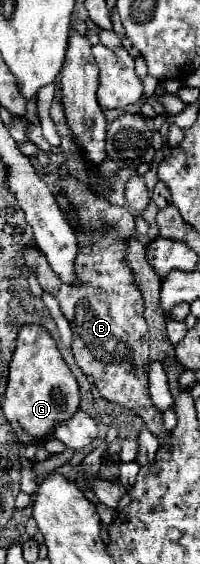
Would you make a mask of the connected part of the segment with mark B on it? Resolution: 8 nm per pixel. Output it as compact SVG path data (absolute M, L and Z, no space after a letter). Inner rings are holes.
M74 177L62 179L62 191L68 195L70 203L78 211L80 225L84 229L82 233L78 233L80 253L76 257L76 275L82 277L82 281L86 285L82 285L80 289L72 289L70 285L64 285L60 281L60 277L56 277L56 273L52 273L52 269L48 269L48 261L38 249L26 249L26 261L28 261L30 269L36 273L42 289L50 291L60 301L60 309L62 309L64 317L70 321L70 327L74 333L72 355L74 355L78 367L94 379L102 397L132 409L138 417L144 419L144 423L148 425L148 431L158 439L160 447L170 447L172 439L170 439L170 431L164 427L162 411L158 411L152 405L150 393L148 393L148 363L150 363L150 359L148 359L148 327L144 321L144 305L140 301L140 291L132 283L132 273L128 273L128 265L124 265L124 261L120 261L120 253L124 253L124 243L120 241L120 237L132 237L134 235L134 217L124 207L110 205L104 197L96 197L90 187L86 187L84 183L80 183ZM104 221L112 221L112 225L116 225L118 229L114 229L114 231L104 229Z

